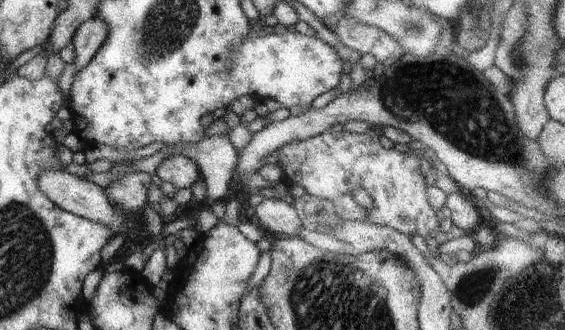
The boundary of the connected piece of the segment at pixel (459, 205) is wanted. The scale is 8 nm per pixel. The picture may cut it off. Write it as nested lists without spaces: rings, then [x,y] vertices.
[[[462,190],[446,195],[444,211],[449,219],[465,233],[471,233],[483,221],[484,213],[467,199]]]

